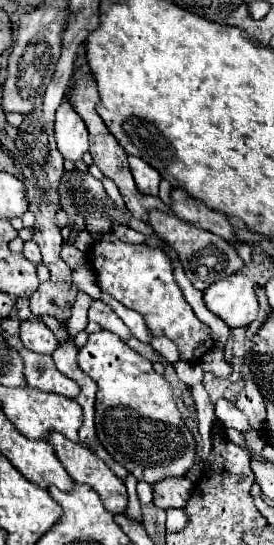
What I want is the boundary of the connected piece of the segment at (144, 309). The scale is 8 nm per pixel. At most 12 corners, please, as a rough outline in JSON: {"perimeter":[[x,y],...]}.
{"perimeter":[[105,233],[97,283],[169,337],[181,361],[215,347],[161,249]]}

